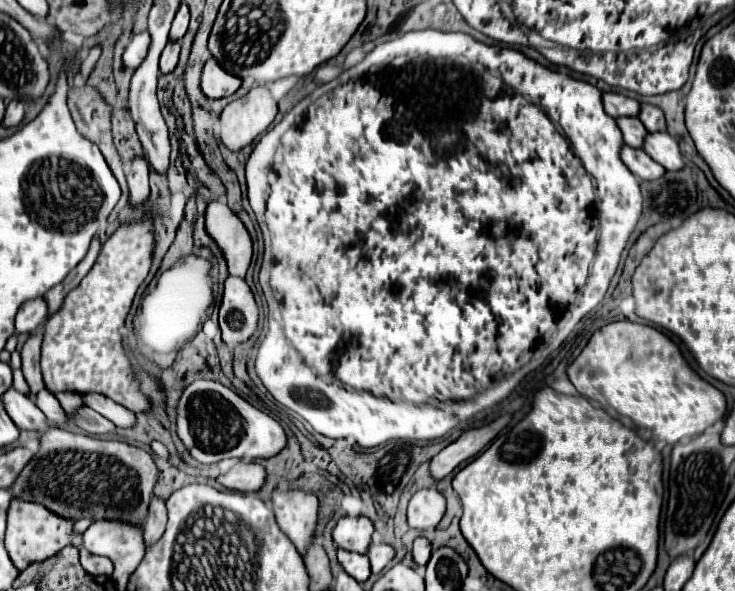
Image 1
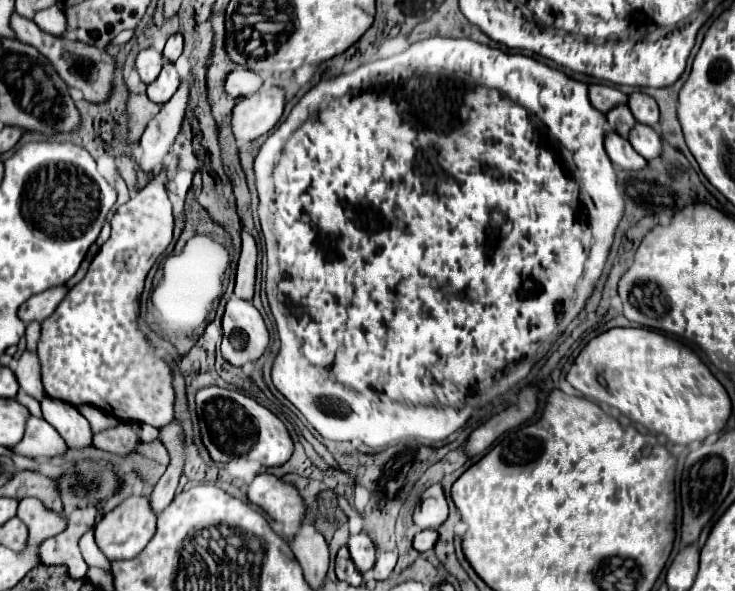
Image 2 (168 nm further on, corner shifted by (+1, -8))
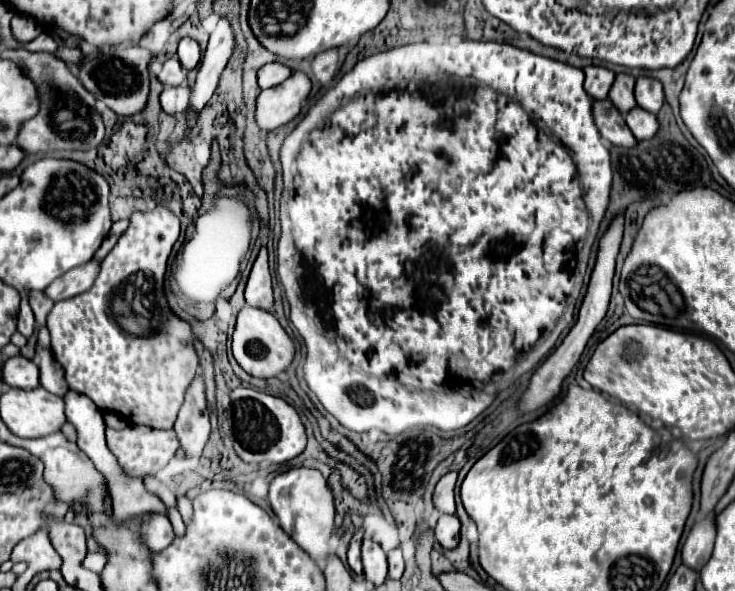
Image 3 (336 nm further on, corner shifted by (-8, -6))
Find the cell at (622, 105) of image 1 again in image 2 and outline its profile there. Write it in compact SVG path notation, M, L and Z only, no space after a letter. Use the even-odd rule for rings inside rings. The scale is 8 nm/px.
M600 83L588 85L588 99L590 99L592 107L598 109L600 113L608 113L612 107L628 101L628 97L624 93L620 93L618 89L608 87L608 85L600 85Z

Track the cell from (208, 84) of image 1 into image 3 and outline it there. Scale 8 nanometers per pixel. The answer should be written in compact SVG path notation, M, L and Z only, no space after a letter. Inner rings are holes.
M267 63L257 71L257 83L261 89L269 89L269 87L283 83L289 75L291 75L289 67L281 65L281 63Z

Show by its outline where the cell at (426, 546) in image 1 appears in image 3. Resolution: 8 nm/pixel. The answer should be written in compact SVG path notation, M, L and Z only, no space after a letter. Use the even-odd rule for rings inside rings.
M441 515L435 529L433 529L437 543L441 547L445 547L445 549L457 547L457 543L459 543L459 527L461 527L461 523L459 523L459 519L455 515Z

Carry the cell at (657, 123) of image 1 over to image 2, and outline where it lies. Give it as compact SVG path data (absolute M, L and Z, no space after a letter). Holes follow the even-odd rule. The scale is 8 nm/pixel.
M644 93L628 95L628 107L630 107L630 111L632 111L632 115L638 123L644 123L644 125L652 127L660 119L658 105L650 95L644 95Z

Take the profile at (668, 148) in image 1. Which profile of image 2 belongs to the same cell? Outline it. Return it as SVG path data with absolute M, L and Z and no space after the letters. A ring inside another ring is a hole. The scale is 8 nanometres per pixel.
M636 123L628 135L628 141L644 159L654 159L660 155L660 135L648 125Z

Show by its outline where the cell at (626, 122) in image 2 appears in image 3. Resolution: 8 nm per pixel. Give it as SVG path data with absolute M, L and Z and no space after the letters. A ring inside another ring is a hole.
M617 75L615 77L615 83L609 91L609 99L621 111L621 115L627 115L631 109L637 107L635 97L633 97L633 87L635 87L635 79L631 75Z

